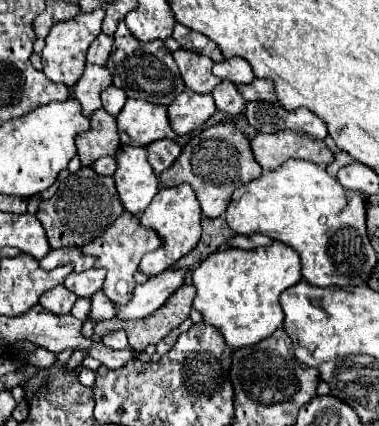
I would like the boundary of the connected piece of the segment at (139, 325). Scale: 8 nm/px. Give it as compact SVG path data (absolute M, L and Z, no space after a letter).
M184 284L150 318L128 320L128 322L100 320L98 324L94 324L94 334L106 336L114 330L124 330L130 340L130 350L146 350L150 344L158 344L170 330L174 330L178 324L182 324L188 318L194 296L196 296L196 288L192 284Z

